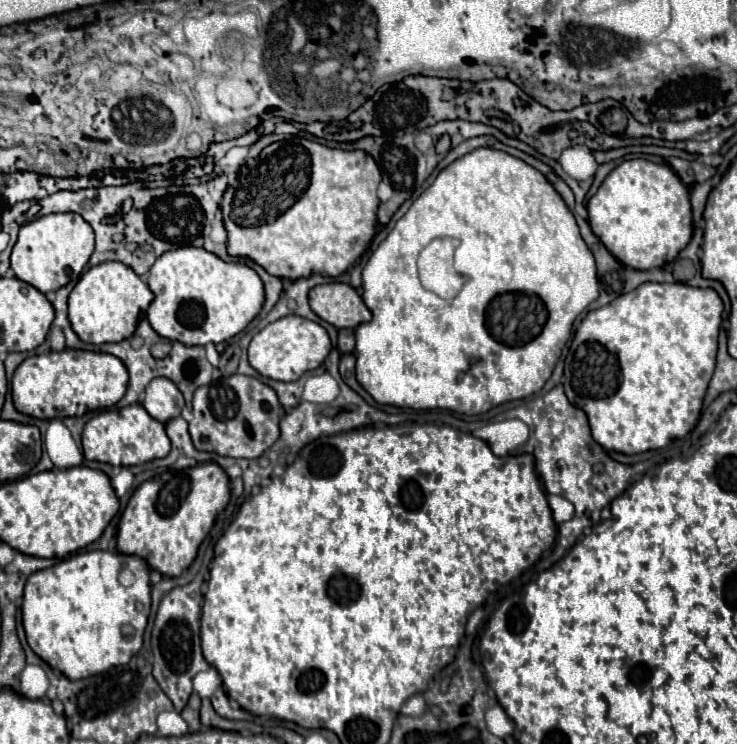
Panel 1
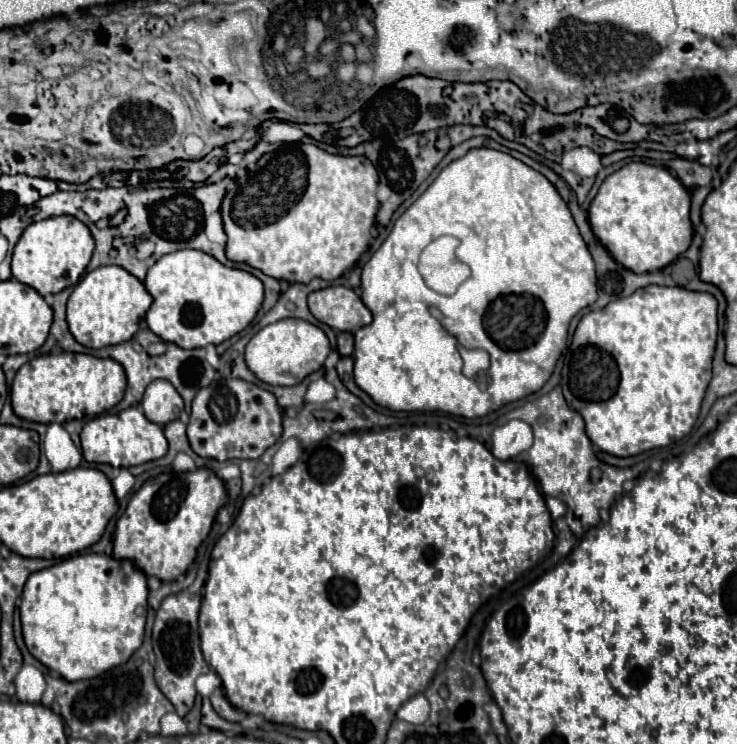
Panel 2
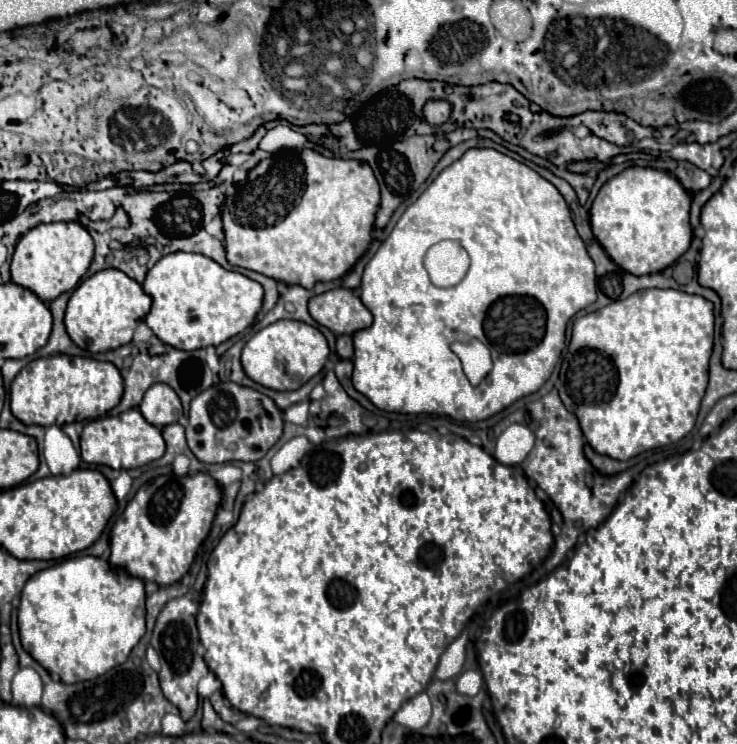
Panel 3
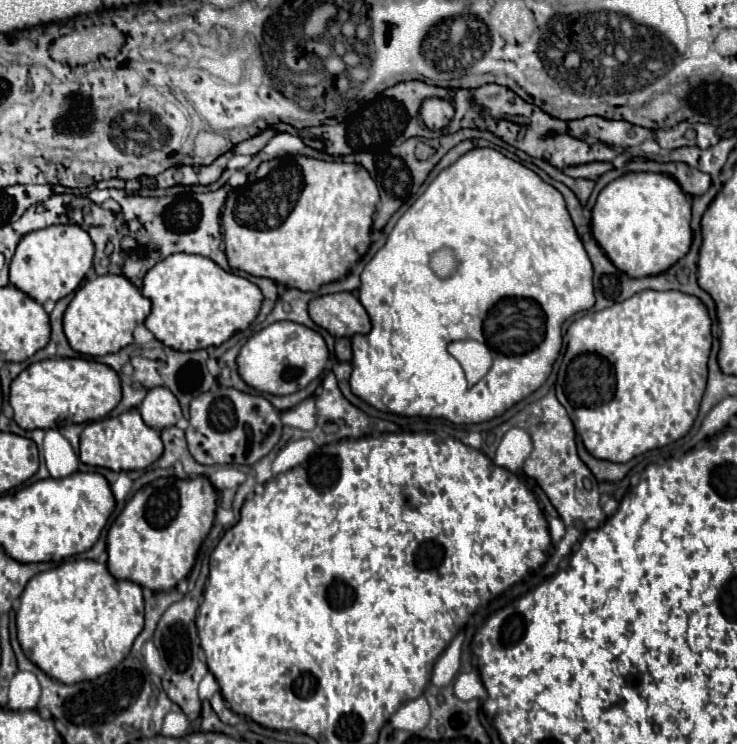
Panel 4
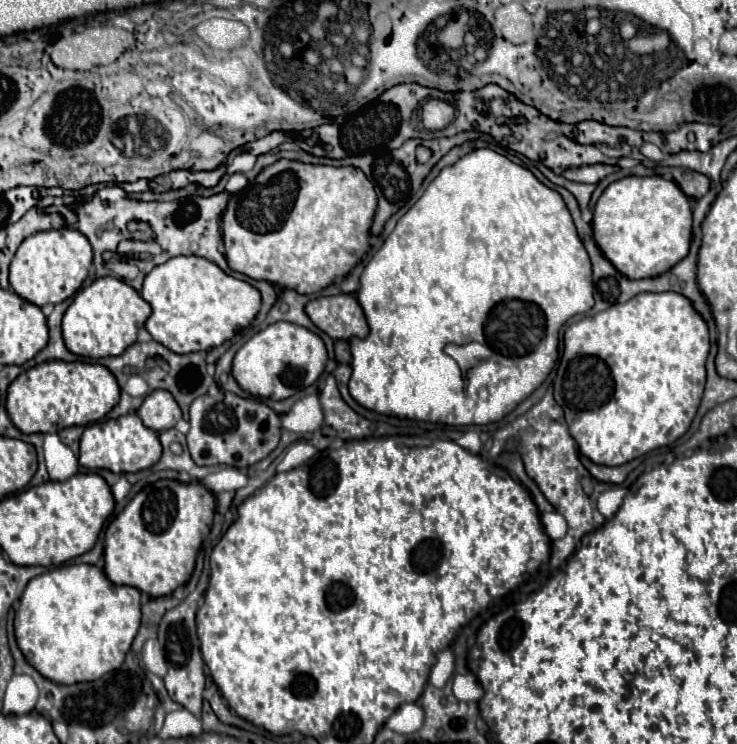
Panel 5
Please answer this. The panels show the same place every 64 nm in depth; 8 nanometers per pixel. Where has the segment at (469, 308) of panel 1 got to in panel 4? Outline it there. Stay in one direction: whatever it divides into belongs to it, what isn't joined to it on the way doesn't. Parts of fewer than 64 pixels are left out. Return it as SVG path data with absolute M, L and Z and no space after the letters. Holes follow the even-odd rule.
M474 148L470 152L466 152L462 158L458 158L452 166L444 168L426 188L426 192L406 210L406 214L396 222L394 230L390 232L386 244L374 254L374 258L366 264L364 272L362 272L362 284L358 290L358 298L362 302L362 306L366 308L370 322L372 322L372 330L364 336L356 334L352 340L352 378L350 378L350 388L352 392L362 398L366 404L374 406L376 410L382 412L392 412L392 414L400 414L400 416L422 416L422 418L444 418L452 424L478 424L478 422L488 422L496 416L502 416L508 408L512 408L516 402L520 402L522 398L530 396L534 390L538 390L546 378L552 372L552 366L556 362L556 358L560 356L562 350L562 324L574 316L580 310L590 310L594 306L594 284L592 284L592 264L590 258L582 246L582 240L576 234L576 228L570 220L570 214L566 210L566 202L562 198L562 194L546 184L538 174L534 174L532 170L528 170L526 166L522 166L520 162L514 162L510 158L506 158L504 154L500 154L498 150L492 148ZM442 248L450 248L452 254L456 256L456 272L448 274L448 276L438 276L432 266L430 266L430 258L434 252L442 250ZM454 340L478 340L486 346L490 346L492 350L492 358L494 364L492 368L486 372L486 376L474 384L472 388L468 388L468 384L464 382L464 376L460 378L458 374L462 374L460 364L456 364L456 360L448 354L446 346Z

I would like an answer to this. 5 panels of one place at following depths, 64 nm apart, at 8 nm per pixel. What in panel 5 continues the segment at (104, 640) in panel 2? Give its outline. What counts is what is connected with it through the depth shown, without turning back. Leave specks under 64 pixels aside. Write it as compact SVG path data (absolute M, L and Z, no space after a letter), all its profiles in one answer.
M88 564L60 566L50 572L36 576L28 582L20 598L20 608L14 618L14 632L18 648L22 650L26 662L34 666L44 678L56 684L78 684L98 680L110 670L120 668L126 652L140 626L140 592L132 586L112 584L104 572Z

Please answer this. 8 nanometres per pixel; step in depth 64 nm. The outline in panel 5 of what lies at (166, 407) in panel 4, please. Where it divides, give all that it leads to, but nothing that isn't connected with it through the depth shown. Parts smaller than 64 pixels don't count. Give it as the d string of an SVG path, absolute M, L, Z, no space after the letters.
M154 390L144 398L142 406L138 408L138 416L142 418L146 428L154 432L164 432L174 428L174 424L182 418L182 412L170 392Z

